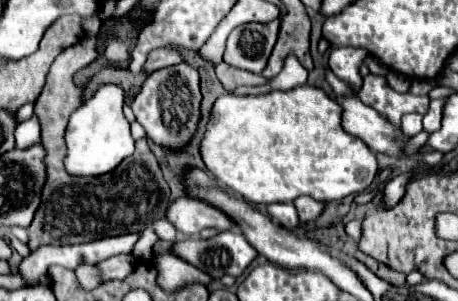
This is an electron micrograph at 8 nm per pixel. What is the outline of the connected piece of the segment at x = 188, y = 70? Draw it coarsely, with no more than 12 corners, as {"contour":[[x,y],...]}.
{"contour":[[199,72],[149,74],[131,102],[157,146],[181,152],[201,120]]}

